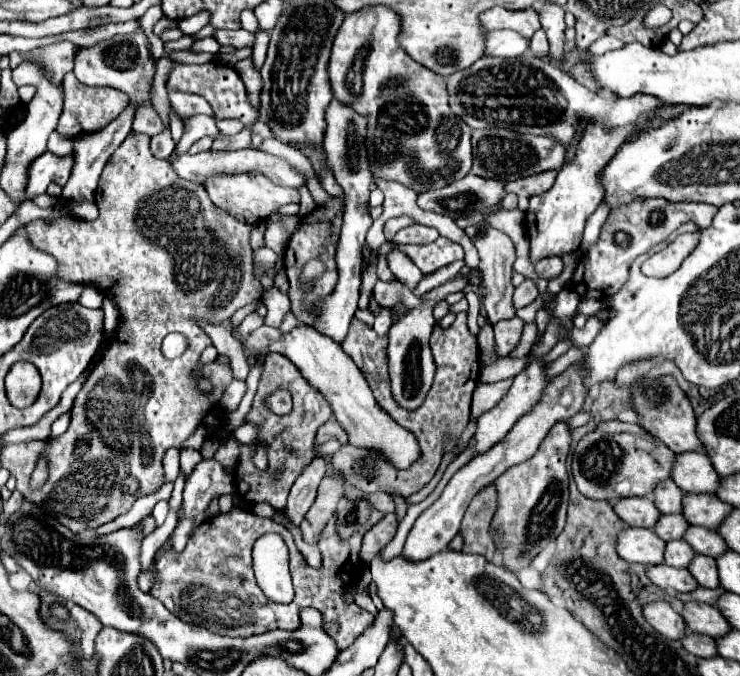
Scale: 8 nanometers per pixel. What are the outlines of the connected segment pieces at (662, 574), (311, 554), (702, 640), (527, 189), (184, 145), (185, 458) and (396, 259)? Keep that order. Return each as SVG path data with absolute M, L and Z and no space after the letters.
M665 563L649 567L647 573L649 573L649 579L665 591L673 589L675 593L691 593L699 587L695 577L687 569L675 569L675 567L665 565Z
M275 517L273 521L277 521L277 523L281 523L281 525L285 525L291 533L293 533L293 537L295 537L295 543L297 543L297 549L303 553L303 557L307 559L307 563L313 567L313 569L321 569L321 553L319 553L319 549L317 547L313 547L313 545L307 545L305 541L303 541L303 537L301 537L301 531L299 531L299 527L291 527L283 517Z
M687 633L683 637L683 645L689 653L697 655L699 659L717 657L717 643L711 637L705 637L705 635L699 635L699 633Z
M541 171L537 175L523 177L523 179L517 179L517 181L507 183L505 191L507 193L517 193L519 195L519 209L521 211L527 211L529 199L533 195L539 195L545 189L549 189L553 185L553 181L555 181L555 175L557 175L557 171Z
M197 115L197 117L185 121L183 125L185 125L185 133L183 133L181 141L175 145L175 153L177 155L189 151L189 147L195 141L199 141L201 137L205 137L205 131L219 131L217 125L215 125L215 119L213 117L205 117L205 115Z
M185 447L181 449L181 469L185 471L185 475L189 475L189 471L193 471L193 467L201 461L201 453L191 449L191 447Z
M392 251L387 255L387 263L389 263L389 269L393 271L393 275L407 283L411 289L419 283L419 279L423 277L423 273L419 271L417 265L411 263L411 259L403 253L403 251Z

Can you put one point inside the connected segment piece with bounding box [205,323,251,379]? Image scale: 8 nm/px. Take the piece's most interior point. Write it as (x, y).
(222, 339)

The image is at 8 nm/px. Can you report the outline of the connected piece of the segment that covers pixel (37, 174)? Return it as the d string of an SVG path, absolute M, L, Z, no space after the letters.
M45 153L45 155L37 157L27 169L29 181L27 181L27 187L25 187L25 197L33 199L37 195L43 195L51 181L65 185L67 179L69 179L71 167L73 167L73 155L61 159L53 153Z

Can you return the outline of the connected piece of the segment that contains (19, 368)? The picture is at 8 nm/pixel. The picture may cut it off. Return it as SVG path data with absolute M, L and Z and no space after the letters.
M17 361L5 377L7 397L17 409L29 407L41 389L41 375L29 361Z

